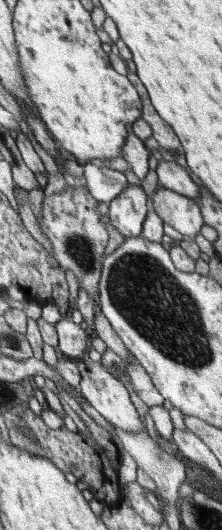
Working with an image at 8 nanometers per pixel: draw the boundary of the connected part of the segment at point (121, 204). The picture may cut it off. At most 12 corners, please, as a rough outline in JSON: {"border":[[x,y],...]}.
{"border":[[129,185],[110,202],[110,222],[126,238],[142,236],[149,198]]}

